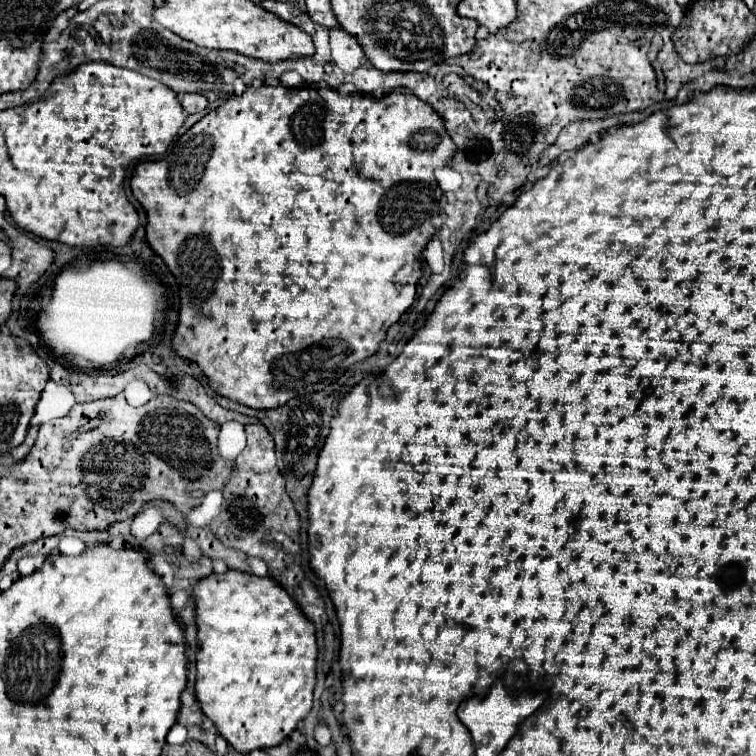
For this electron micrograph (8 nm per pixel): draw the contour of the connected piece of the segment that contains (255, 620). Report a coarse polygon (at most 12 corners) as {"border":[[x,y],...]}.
{"border":[[201,579],[203,713],[241,755],[309,715],[315,625],[275,579]]}

